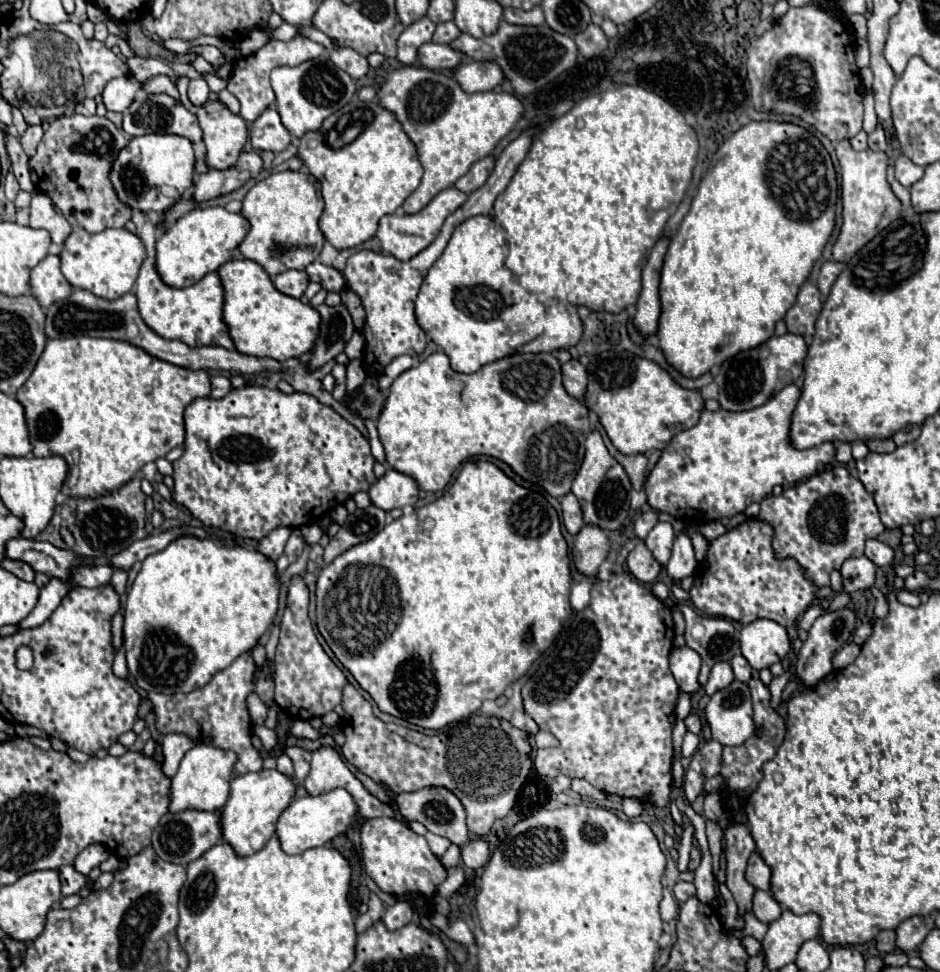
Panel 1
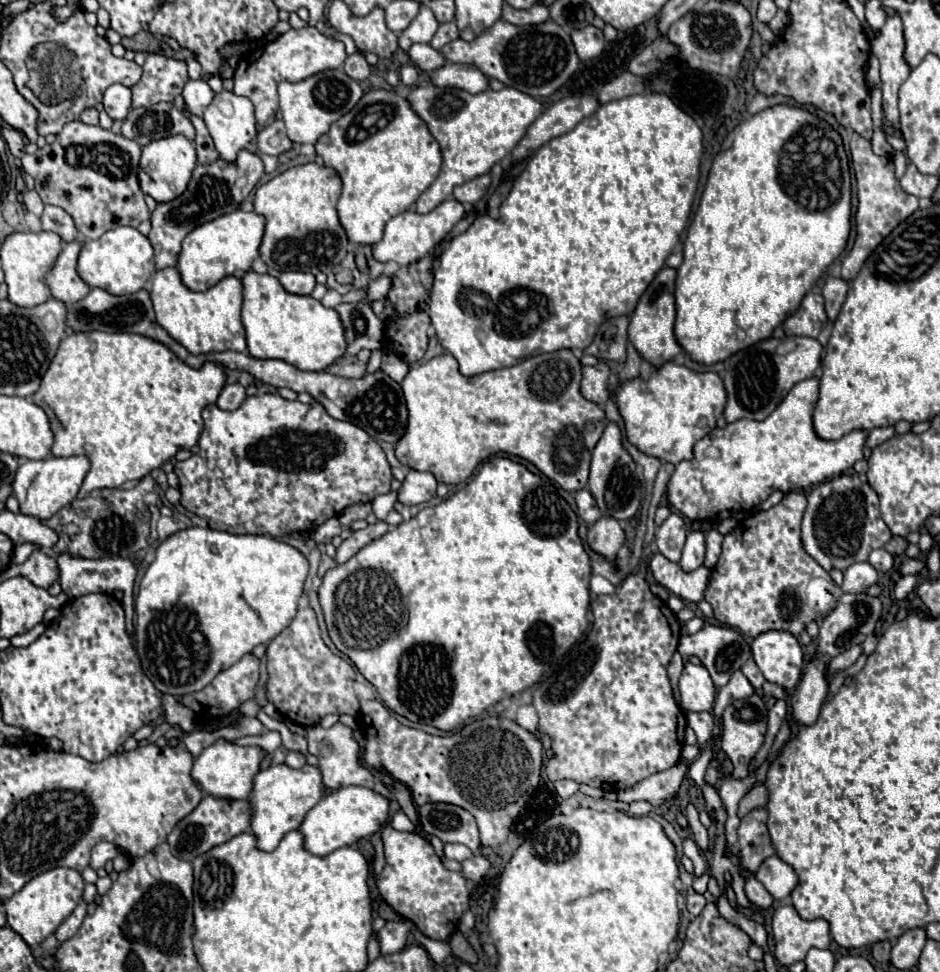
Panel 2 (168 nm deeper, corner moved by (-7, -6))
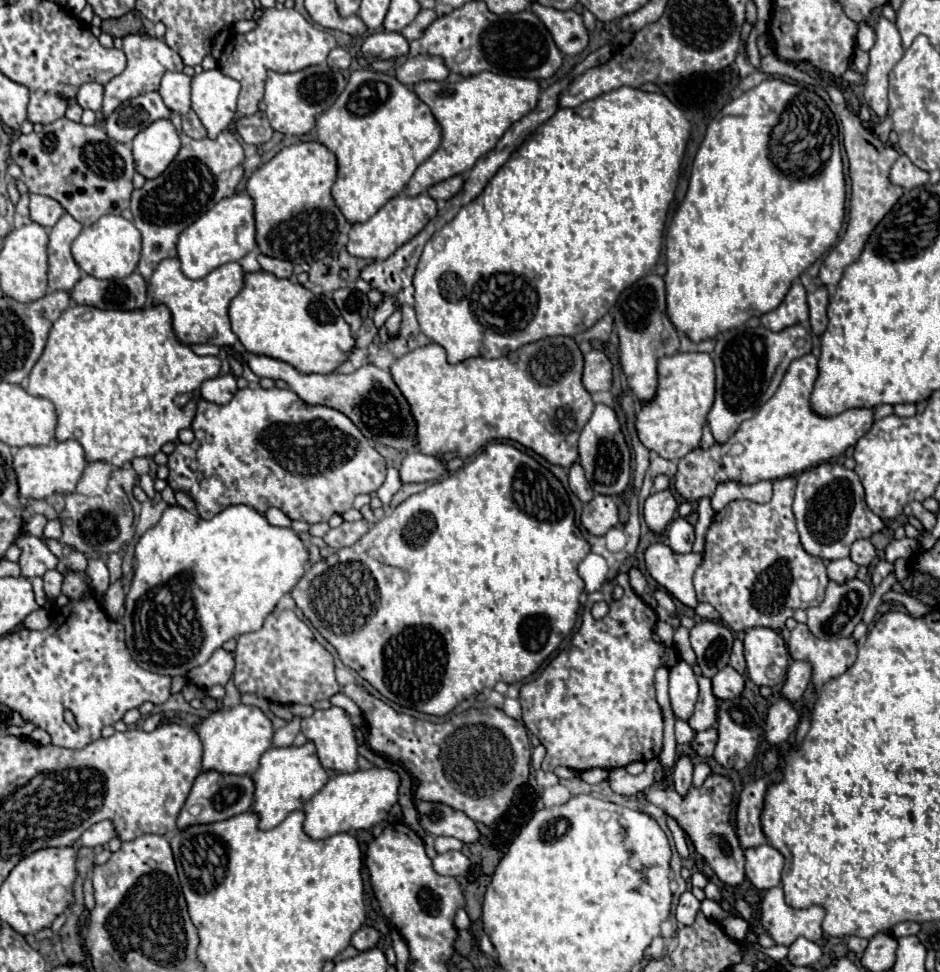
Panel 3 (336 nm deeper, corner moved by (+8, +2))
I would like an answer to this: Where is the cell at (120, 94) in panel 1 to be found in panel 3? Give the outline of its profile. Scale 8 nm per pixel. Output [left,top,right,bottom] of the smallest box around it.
[76,82,104,112]

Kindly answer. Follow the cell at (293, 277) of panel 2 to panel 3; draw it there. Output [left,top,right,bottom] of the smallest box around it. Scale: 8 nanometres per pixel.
[258,256,294,278]

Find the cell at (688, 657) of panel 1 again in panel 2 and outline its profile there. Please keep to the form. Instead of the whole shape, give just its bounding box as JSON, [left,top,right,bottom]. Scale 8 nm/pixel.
[679,664,715,712]

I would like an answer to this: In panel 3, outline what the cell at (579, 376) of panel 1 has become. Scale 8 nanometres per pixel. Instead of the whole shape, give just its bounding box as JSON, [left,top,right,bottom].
[582,350,612,394]

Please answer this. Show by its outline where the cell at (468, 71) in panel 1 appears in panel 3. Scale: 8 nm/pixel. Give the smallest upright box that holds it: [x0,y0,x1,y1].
[396,56,448,86]

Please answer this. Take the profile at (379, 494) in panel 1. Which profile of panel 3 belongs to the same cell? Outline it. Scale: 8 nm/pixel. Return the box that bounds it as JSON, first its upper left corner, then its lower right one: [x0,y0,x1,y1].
[400,450,444,484]

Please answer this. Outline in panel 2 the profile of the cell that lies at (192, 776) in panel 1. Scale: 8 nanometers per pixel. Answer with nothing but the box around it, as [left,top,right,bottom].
[193,740,267,800]

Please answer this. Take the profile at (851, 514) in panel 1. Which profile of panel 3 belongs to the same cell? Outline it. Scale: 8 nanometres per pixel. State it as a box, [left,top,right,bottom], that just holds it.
[792,462,884,560]

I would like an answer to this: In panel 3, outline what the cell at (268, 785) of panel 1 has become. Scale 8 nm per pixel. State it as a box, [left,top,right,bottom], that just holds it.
[250,742,328,830]

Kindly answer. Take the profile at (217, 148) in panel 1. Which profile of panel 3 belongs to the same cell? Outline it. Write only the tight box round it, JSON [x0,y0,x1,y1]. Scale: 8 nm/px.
[192,68,240,138]

